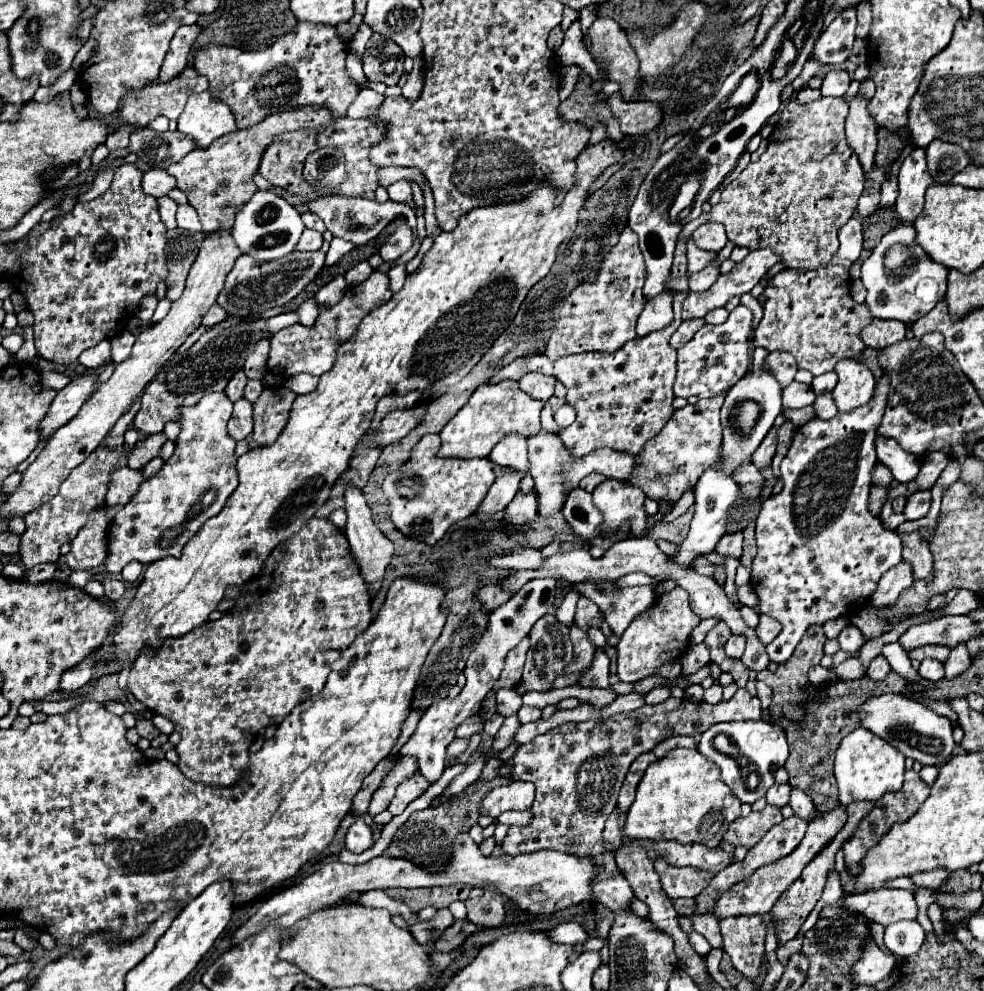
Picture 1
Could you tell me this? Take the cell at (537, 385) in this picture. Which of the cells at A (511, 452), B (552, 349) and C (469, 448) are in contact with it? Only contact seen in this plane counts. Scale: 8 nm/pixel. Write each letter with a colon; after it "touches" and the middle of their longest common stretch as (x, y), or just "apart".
A: apart
B: apart
C: touches (528, 393)

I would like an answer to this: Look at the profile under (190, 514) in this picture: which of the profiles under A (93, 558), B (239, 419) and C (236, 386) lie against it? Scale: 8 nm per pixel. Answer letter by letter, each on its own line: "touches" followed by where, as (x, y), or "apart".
A: touches (108, 543)
B: touches (227, 422)
C: touches (228, 396)

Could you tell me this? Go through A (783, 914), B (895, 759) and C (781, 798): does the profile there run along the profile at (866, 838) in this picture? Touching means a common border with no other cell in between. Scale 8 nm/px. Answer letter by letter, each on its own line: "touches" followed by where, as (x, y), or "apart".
A: touches (859, 824)
B: touches (893, 790)
C: apart

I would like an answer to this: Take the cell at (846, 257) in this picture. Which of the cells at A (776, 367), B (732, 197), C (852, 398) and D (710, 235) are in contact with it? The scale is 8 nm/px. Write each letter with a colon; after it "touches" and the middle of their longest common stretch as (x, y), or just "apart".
A: touches (789, 353)
B: touches (833, 254)
C: touches (845, 358)
D: apart

